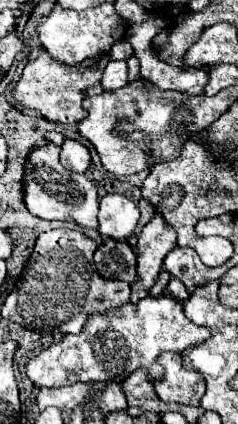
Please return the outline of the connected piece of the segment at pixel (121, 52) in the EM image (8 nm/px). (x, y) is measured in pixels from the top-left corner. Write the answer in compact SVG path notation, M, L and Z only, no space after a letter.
M121 40L109 52L111 52L111 60L127 60L133 54L133 48L127 40Z

